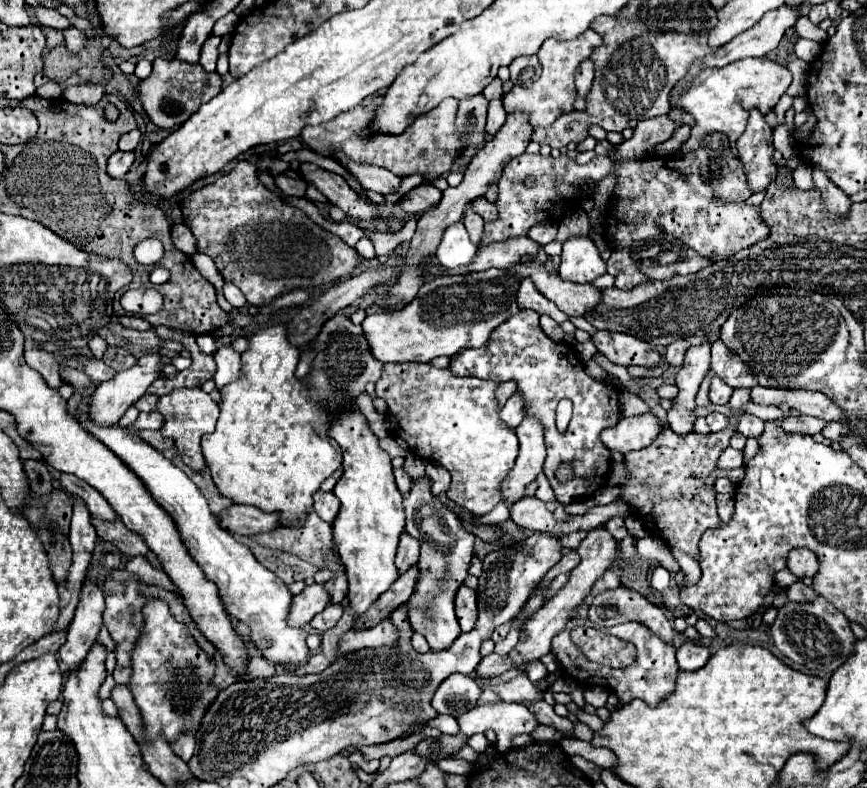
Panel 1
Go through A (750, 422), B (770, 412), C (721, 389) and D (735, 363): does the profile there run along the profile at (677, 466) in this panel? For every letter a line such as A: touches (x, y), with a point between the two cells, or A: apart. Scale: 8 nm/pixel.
A: touches (736, 421)
B: touches (743, 406)
C: touches (730, 395)
D: touches (743, 386)

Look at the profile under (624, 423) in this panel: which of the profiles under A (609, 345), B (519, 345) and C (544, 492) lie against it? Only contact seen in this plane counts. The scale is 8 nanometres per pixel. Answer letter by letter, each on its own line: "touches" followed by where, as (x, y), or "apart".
A: apart
B: touches (603, 430)
C: apart

